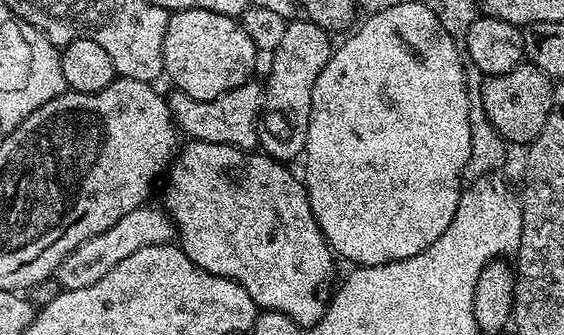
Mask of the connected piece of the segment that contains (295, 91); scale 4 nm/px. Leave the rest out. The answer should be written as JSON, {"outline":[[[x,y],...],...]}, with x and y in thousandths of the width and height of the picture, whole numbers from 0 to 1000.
{"outline":[[[541,60],[509,63],[504,110],[496,116],[496,143],[482,155],[486,188],[479,197],[479,224],[468,233],[468,304],[477,325],[466,337],[461,355],[461,436],[480,472],[496,487],[520,487],[520,472],[537,457],[543,445],[543,409],[546,406],[546,358],[553,322],[553,263],[574,203],[582,191],[589,158],[587,104],[569,90],[560,72]]]}

